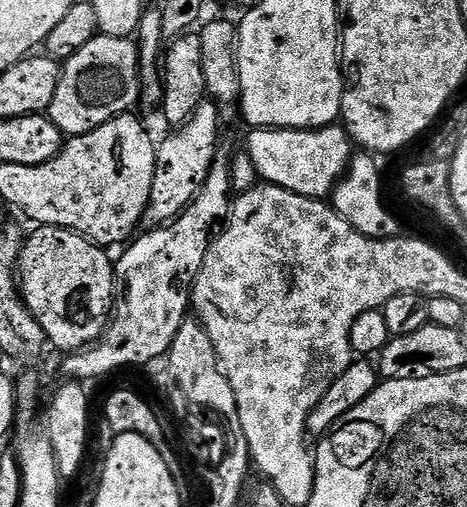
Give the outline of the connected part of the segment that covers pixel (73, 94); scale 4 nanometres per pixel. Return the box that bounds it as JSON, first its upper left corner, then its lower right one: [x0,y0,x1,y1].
[48,36,142,137]

